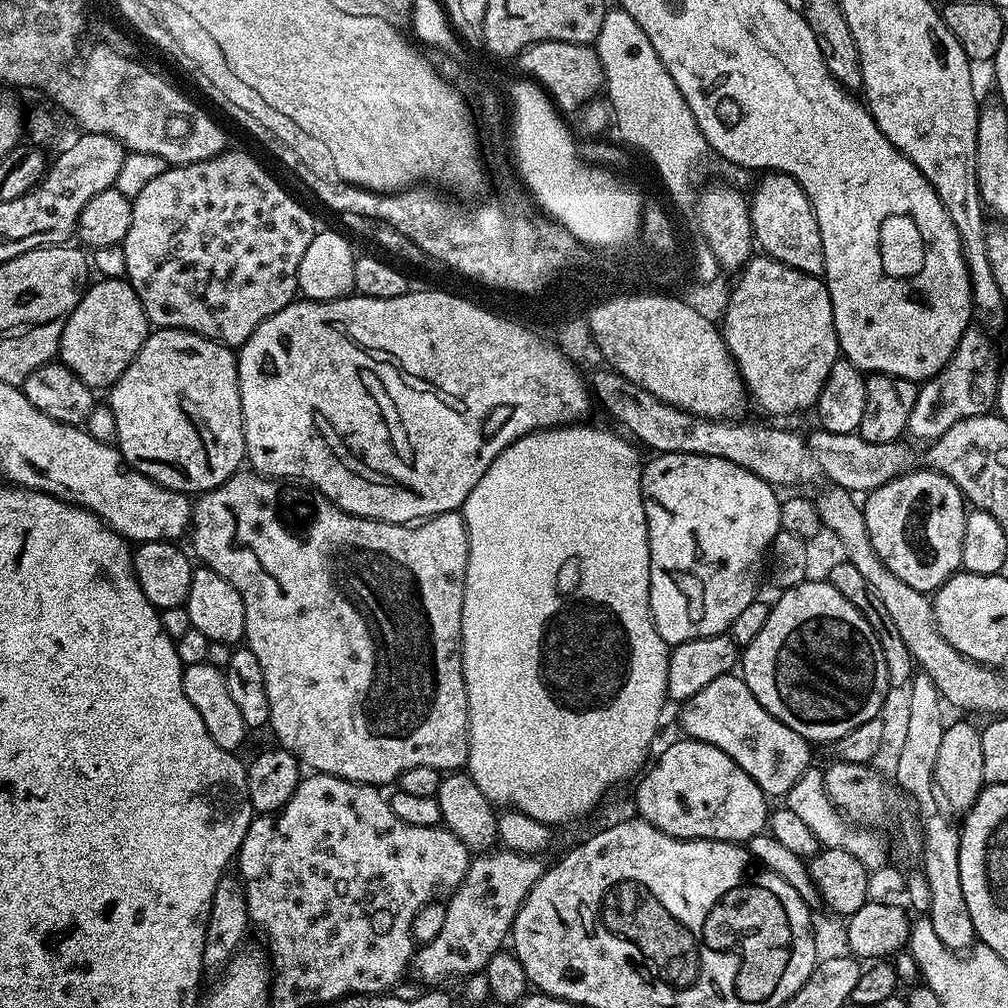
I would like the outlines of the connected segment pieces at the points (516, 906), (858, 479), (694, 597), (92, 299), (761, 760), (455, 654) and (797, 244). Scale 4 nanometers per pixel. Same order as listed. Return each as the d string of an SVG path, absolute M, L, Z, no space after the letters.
M499 850L500 852L489 851L487 854L480 854L477 858L469 859L468 869L457 888L451 889L448 900L448 909L444 912L444 921L436 932L436 937L429 944L424 944L415 949L414 972L421 976L428 983L428 986L440 986L443 980L451 976L467 978L473 974L483 973L484 967L490 962L495 952L501 951L509 939L512 923L522 906L522 902L530 894L530 890L542 878L546 870L545 865L540 865L539 859L528 854Z
M816 430L809 438L808 444L812 447L812 456L816 459L817 466L829 476L827 479L853 494L872 492L878 486L890 482L895 476L904 475L913 467L912 452L904 442L879 444L866 442L856 432L834 434Z
M661 452L651 457L653 460L643 465L640 473L640 485L642 486L642 498L646 510L646 522L648 523L648 545L650 546L650 610L652 621L658 630L658 634L669 646L675 646L682 642L697 640L703 636L718 636L727 633L732 627L734 618L750 606L750 602L757 599L756 587L760 584L760 571L766 568L766 557L772 539L781 530L780 526L780 501L776 496L777 489L767 484L762 478L758 478L750 470L738 466L721 456L703 456L702 454L690 454L689 452Z
M100 278L97 281L89 292L85 291L76 301L76 309L62 330L58 353L59 363L67 366L93 390L107 389L115 384L138 354L150 331L142 302L127 279Z
M743 675L714 678L710 686L683 701L681 708L684 708L680 712L683 735L718 746L718 750L730 754L769 798L784 798L813 763L809 741L767 712L762 702L754 698L750 686L746 686Z
M237 471L235 476L222 486L203 493L193 503L192 518L190 521L190 537L192 536L191 551L196 551L195 559L205 568L213 568L242 598L242 606L246 610L246 622L244 623L244 640L246 647L252 651L254 658L258 658L258 666L262 666L262 674L266 682L266 694L270 702L270 729L277 736L279 747L284 751L292 753L305 769L316 774L326 776L337 776L343 780L353 780L359 784L370 784L373 786L385 786L391 782L399 781L400 775L406 770L414 770L414 766L434 766L441 770L460 770L468 763L468 695L464 685L464 664L460 661L460 639L462 638L462 602L464 601L464 583L466 582L466 566L468 565L468 531L464 525L463 515L459 511L443 512L437 516L429 516L413 524L387 524L381 520L368 520L365 516L355 516L338 505L325 498L321 492L313 490L308 486L301 486L296 482L285 482L280 478L262 476L255 471Z
M768 170L761 176L764 177L757 182L756 189L750 192L752 234L759 251L794 270L823 277L822 234L818 218L814 218L812 204L802 186L798 186L796 179L784 172Z

